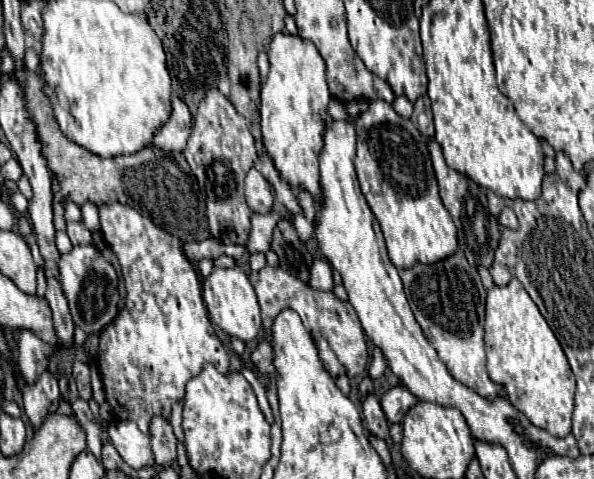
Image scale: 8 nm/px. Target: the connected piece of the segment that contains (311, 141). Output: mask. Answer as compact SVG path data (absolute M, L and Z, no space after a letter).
M276 33L268 45L270 73L262 85L262 137L268 155L272 157L282 179L292 187L304 187L320 203L318 153L320 133L324 133L326 103L330 101L326 85L326 65L312 41L290 33Z

